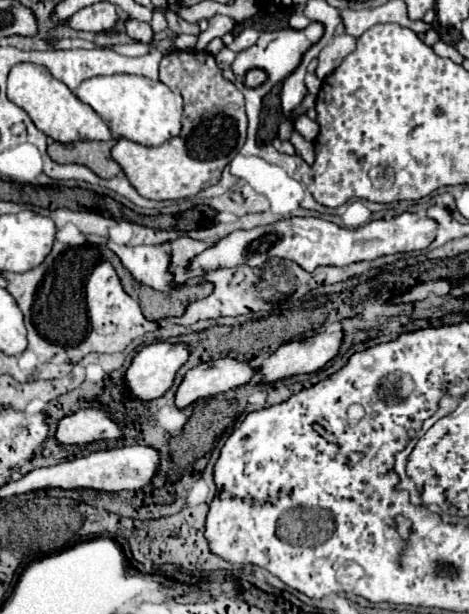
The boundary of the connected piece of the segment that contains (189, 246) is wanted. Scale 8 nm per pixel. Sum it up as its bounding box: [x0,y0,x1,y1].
[168,237,210,287]

